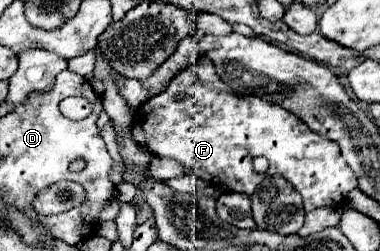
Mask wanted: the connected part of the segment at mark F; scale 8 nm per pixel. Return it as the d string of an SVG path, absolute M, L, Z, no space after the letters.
M206 57L186 65L162 93L136 109L132 139L158 157L176 159L196 177L214 177L230 191L246 195L252 195L258 187L252 159L264 155L270 167L262 179L272 175L288 179L302 195L306 213L318 207L342 207L348 193L356 187L356 175L342 159L334 141L316 135L304 121L276 103L230 93Z

